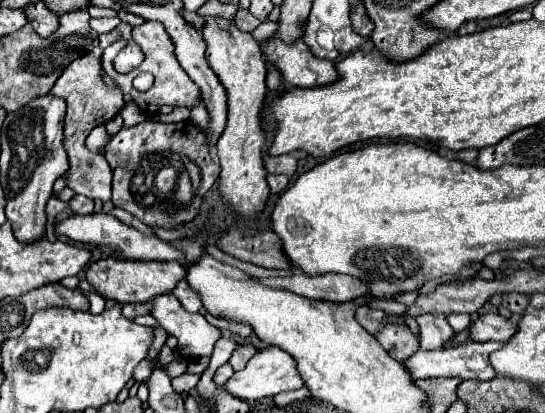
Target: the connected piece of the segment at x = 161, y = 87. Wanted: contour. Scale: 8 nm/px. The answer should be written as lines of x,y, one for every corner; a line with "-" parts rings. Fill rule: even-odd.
145,22
145,24
141,24
141,26
135,26
131,34
133,34
133,40
141,46
141,50
143,50
143,54
145,54
143,64
141,64
139,68
135,68
133,72
129,72
129,74
119,74
119,72
113,68
113,58
115,58
117,52
125,46
125,40
121,38
121,40
113,42
109,48
103,50
103,62
101,62
101,66
103,66
105,74
107,74
123,92
127,92
127,94
131,96
131,100
135,100
135,104
141,106
141,110
145,110
145,112
159,112
159,108
161,108
163,104
169,104
169,106
187,106
187,108
191,108
193,104
197,104
197,100
199,100
199,88
197,88
195,82
187,76
187,72
179,66
179,62
177,62
177,58
175,58
175,54
173,54
173,42
171,42
169,34
165,32
163,25
159,24
159,22
-
137,72
151,72
151,74
155,76
155,82
153,82
153,86
151,86
147,92
139,92
139,90
133,88
131,82
133,82
133,78
135,78

